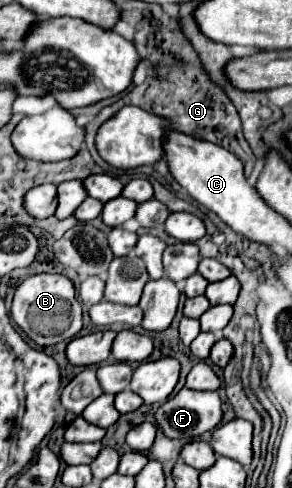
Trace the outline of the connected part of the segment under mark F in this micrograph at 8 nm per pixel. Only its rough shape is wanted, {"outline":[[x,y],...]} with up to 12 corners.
{"outline":[[183,387],[155,411],[169,439],[193,441],[223,417],[217,393]]}

